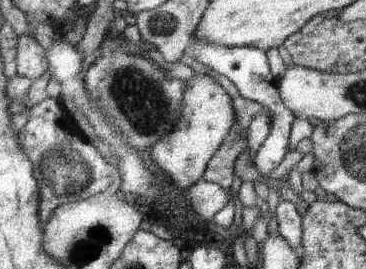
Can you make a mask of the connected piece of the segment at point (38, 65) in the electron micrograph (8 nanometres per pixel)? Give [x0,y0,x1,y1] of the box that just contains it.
[16,34,50,80]

